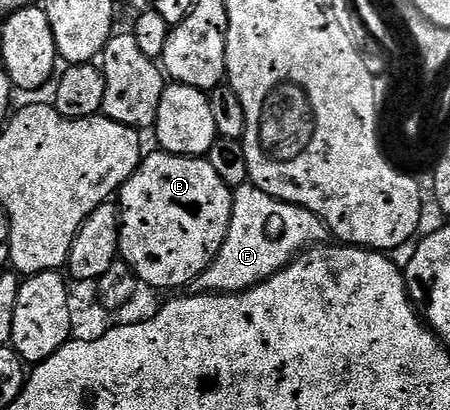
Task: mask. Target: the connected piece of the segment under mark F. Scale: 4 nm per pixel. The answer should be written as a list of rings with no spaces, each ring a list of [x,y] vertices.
[[[248,183],[233,189],[233,213],[227,238],[211,266],[195,282],[205,294],[246,292],[292,264],[302,250],[327,236],[326,225],[315,213],[277,200],[271,194]]]

